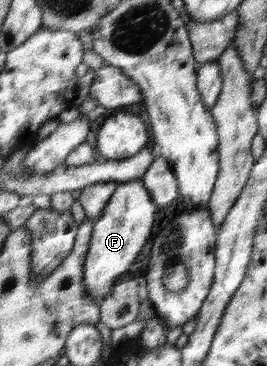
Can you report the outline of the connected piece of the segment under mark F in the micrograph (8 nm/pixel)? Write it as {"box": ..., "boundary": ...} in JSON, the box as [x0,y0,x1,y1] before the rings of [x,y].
{"box":[84,179,155,302],"boundary":[[[142,179],[131,180],[117,185],[112,200],[99,220],[93,223],[92,236],[89,244],[88,258],[84,264],[84,282],[91,299],[101,302],[111,292],[113,284],[117,284],[119,276],[129,270],[145,242],[151,236],[151,224],[155,222],[155,206],[152,194],[145,188]]]}

